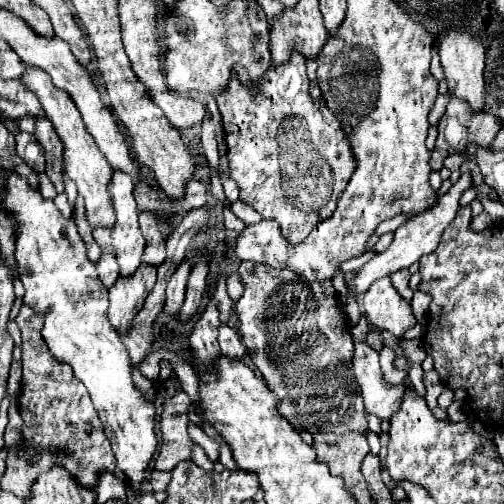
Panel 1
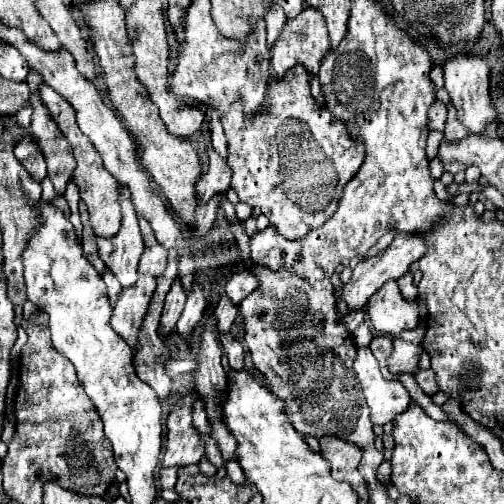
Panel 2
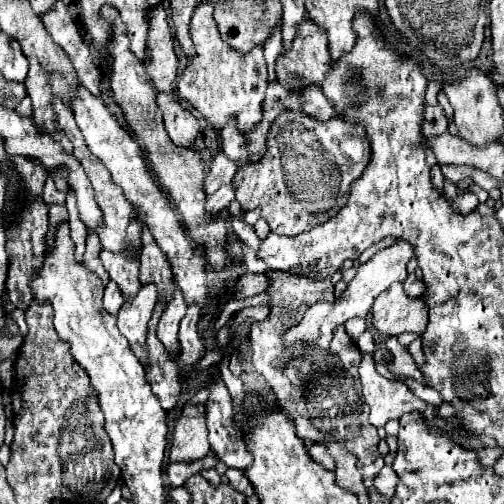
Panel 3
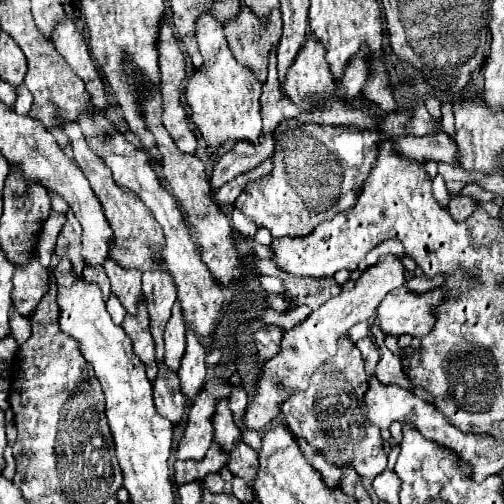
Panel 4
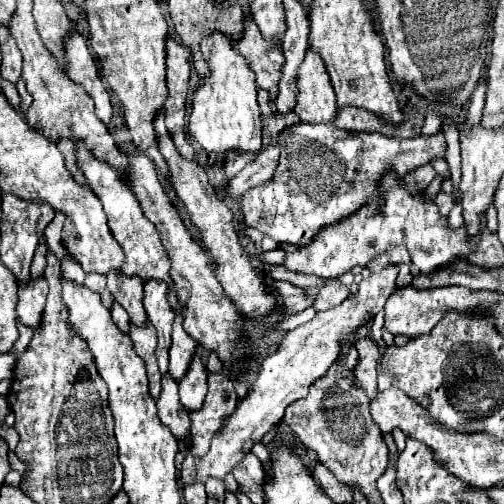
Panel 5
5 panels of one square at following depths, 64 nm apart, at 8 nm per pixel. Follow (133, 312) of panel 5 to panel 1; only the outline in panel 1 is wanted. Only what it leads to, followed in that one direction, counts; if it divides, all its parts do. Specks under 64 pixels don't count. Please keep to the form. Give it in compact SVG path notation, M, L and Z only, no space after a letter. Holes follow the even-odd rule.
M114 172L112 184L110 184L110 192L114 198L114 208L116 208L116 228L96 228L94 230L94 240L98 242L100 248L110 250L120 266L120 276L122 278L130 278L138 266L140 266L140 256L144 252L144 236L138 228L138 208L136 208L136 200L132 194L132 180L128 180L128 176L124 176L122 172Z

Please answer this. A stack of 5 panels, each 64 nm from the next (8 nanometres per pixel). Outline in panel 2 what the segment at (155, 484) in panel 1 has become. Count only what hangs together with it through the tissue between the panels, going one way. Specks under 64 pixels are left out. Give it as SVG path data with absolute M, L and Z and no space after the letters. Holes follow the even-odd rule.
M172 466L172 468L164 468L162 470L162 478L160 478L162 488L174 488L176 486L176 482L178 482L178 470L180 470L180 466Z

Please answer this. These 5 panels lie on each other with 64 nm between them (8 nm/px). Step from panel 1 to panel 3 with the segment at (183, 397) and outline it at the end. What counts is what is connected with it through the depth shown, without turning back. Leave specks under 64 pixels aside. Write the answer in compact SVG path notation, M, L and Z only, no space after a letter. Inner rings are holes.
M202 388L184 406L182 416L174 426L174 440L170 448L170 462L196 462L202 460L208 450L208 428L204 406L208 402L208 390Z

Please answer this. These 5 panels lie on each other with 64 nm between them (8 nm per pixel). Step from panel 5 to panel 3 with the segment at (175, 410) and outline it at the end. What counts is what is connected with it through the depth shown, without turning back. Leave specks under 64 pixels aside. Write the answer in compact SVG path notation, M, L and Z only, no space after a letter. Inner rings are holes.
M162 304L154 308L152 320L148 324L148 350L150 350L150 370L146 372L148 382L152 386L154 396L158 398L164 412L172 412L178 406L180 392L182 392L182 376L180 368L174 360L168 358L164 352L164 346L160 346L160 340L156 338L156 324L162 314Z

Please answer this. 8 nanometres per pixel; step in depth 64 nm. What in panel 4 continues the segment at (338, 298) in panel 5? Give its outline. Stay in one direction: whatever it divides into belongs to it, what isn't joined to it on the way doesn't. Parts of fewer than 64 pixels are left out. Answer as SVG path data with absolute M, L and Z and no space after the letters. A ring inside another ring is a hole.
M288 278L286 280L286 296L298 304L306 304L312 310L324 304L324 300L330 300L342 292L340 284L336 284L334 278Z

